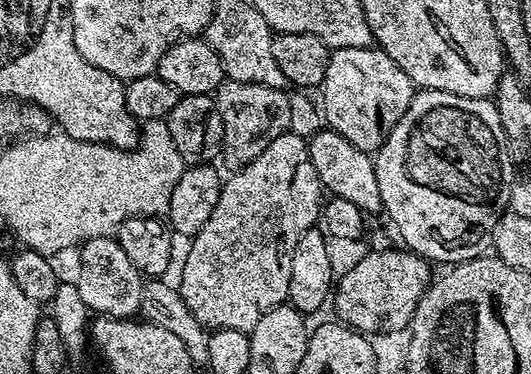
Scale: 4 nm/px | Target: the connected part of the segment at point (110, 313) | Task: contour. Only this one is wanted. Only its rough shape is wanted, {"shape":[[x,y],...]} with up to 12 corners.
{"shape":[[119,238],[79,244],[78,297],[110,319],[141,314],[145,280]]}

